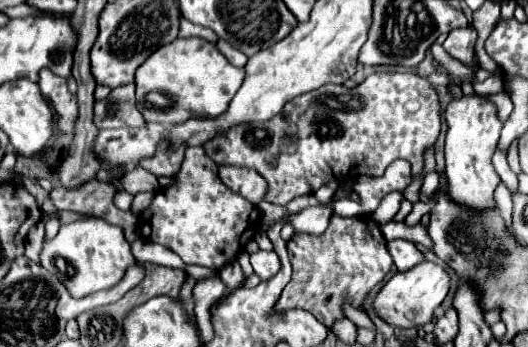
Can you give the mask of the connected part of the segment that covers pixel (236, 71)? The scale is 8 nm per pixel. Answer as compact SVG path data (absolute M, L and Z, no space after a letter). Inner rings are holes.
M177 37L169 45L157 49L135 75L137 107L145 121L153 121L171 129L193 117L219 117L227 111L229 101L241 87L245 69L231 65L215 47L201 37Z

